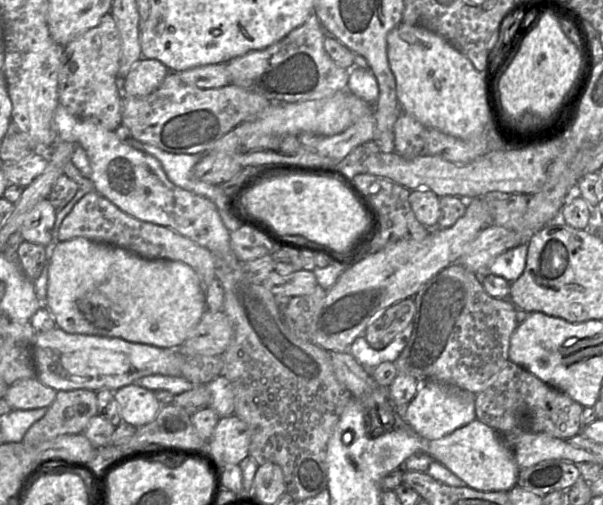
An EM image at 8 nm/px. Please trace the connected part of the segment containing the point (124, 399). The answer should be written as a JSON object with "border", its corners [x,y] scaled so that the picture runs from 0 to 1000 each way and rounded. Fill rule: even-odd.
{"border":[[[214,760],[189,774],[202,834],[234,846],[254,834],[269,808],[255,774]]]}

